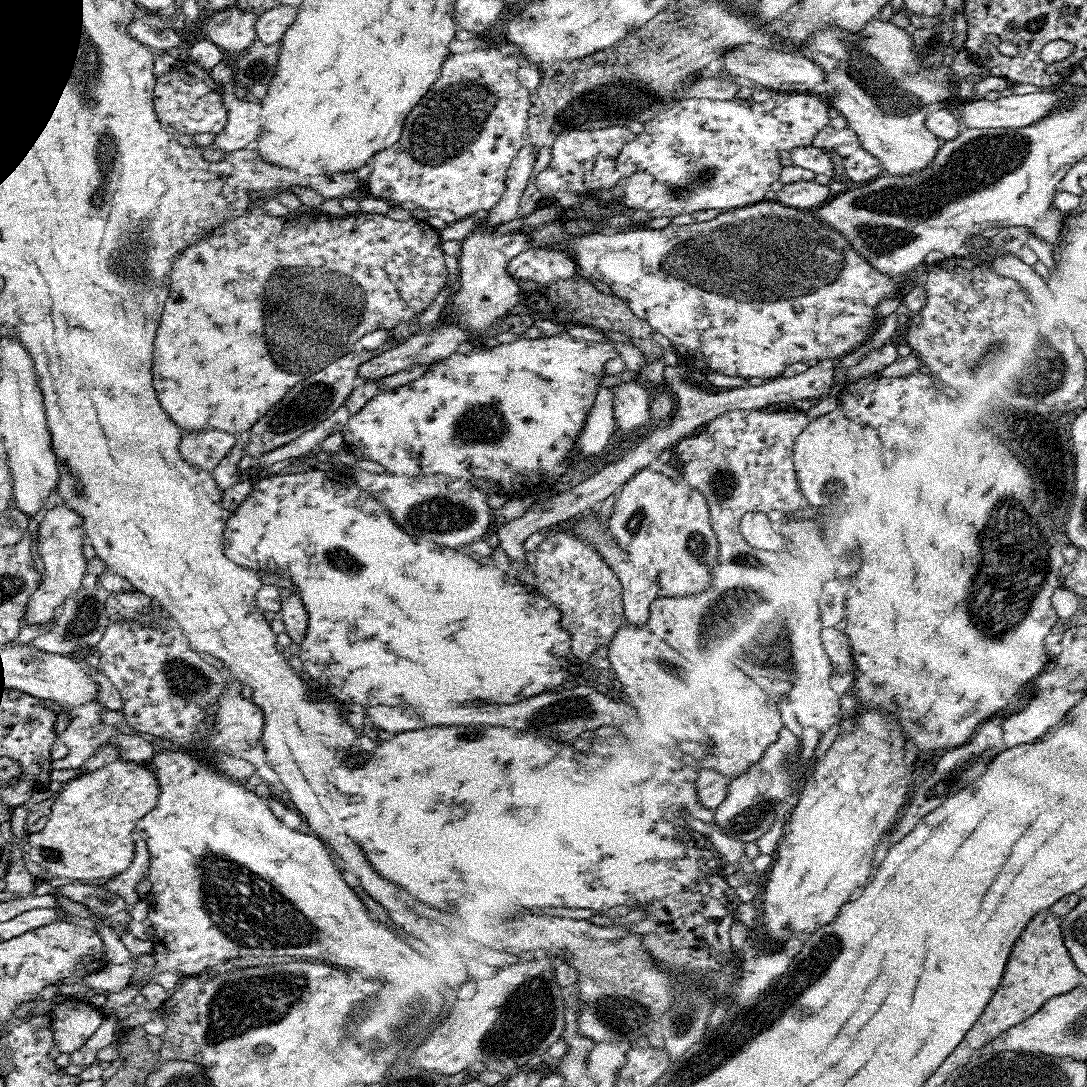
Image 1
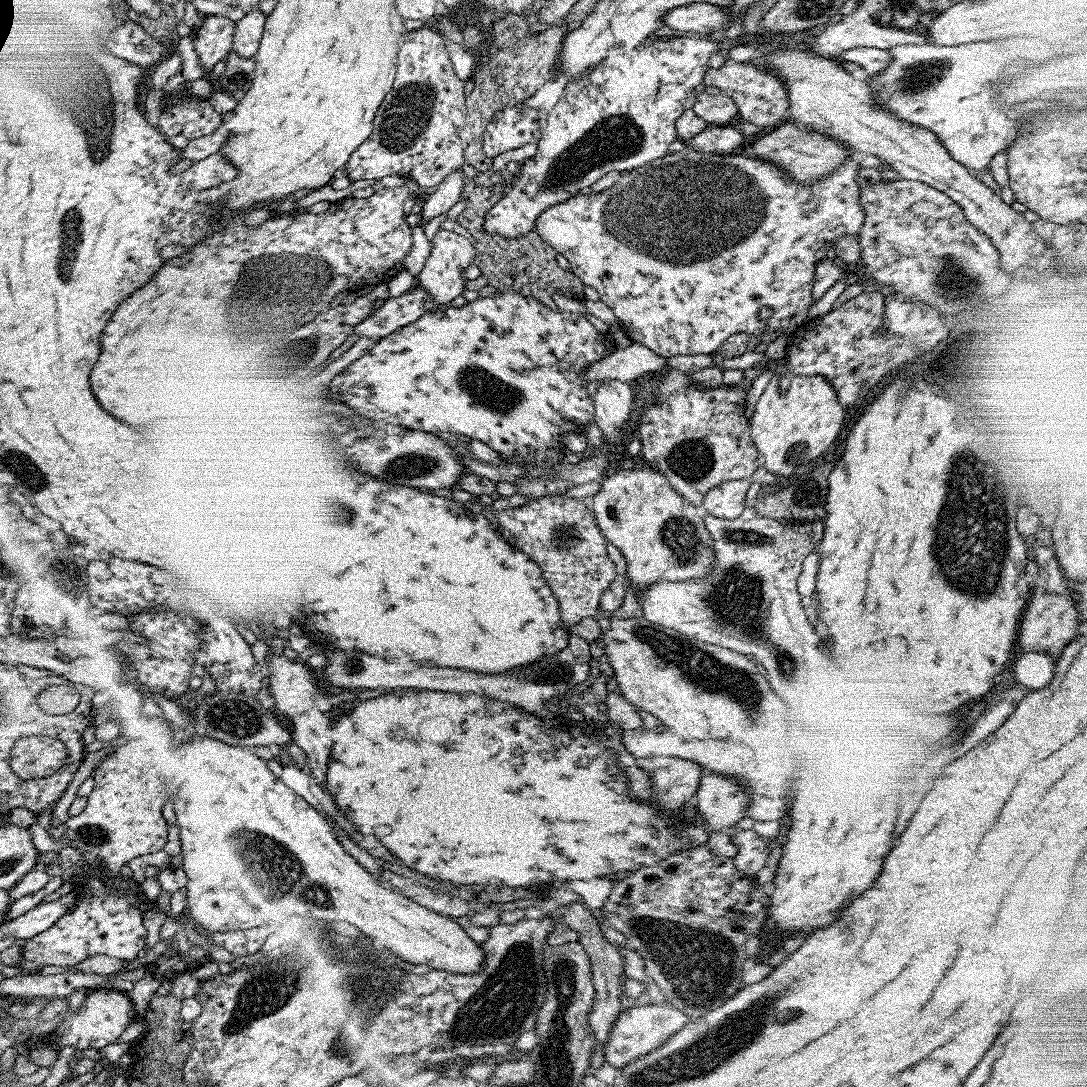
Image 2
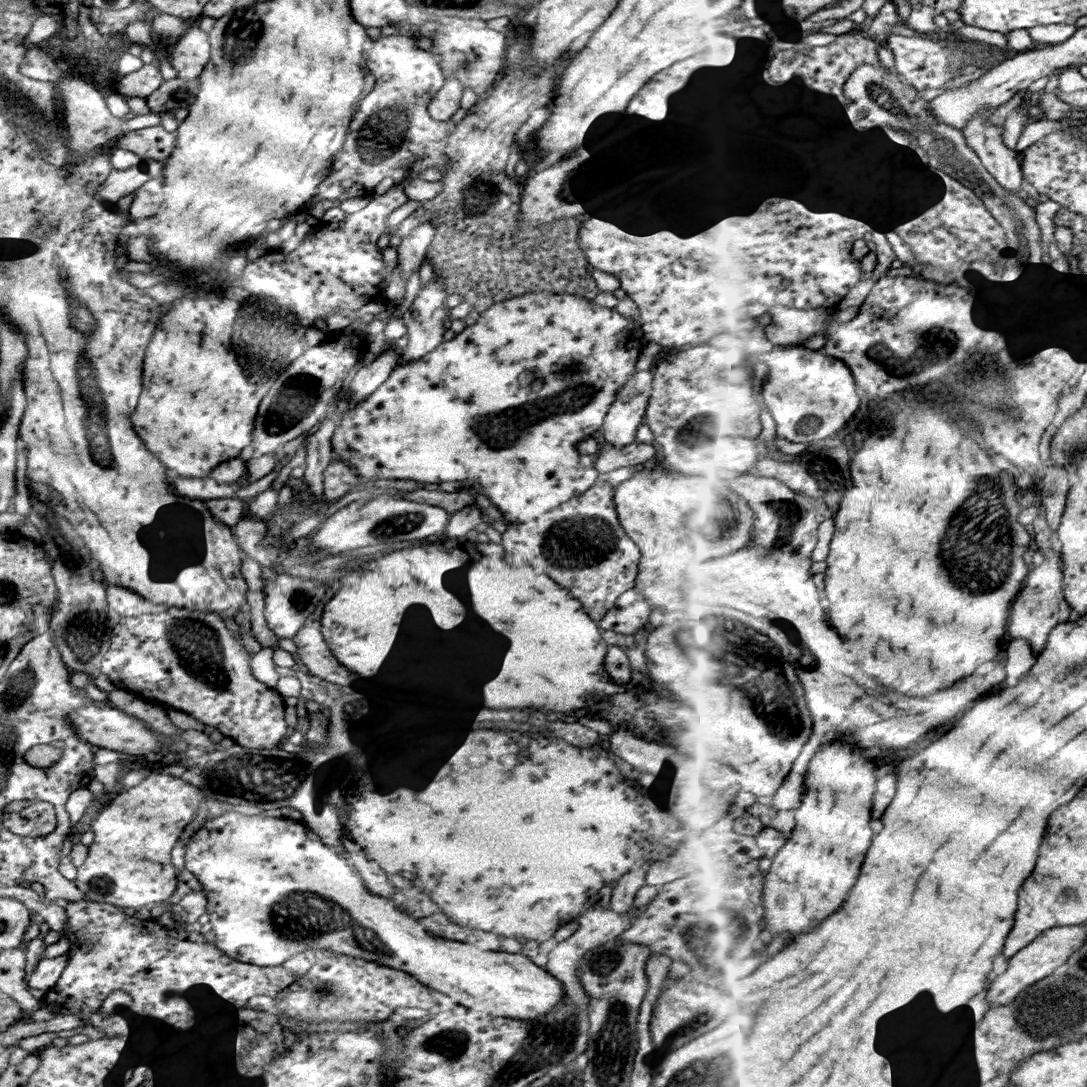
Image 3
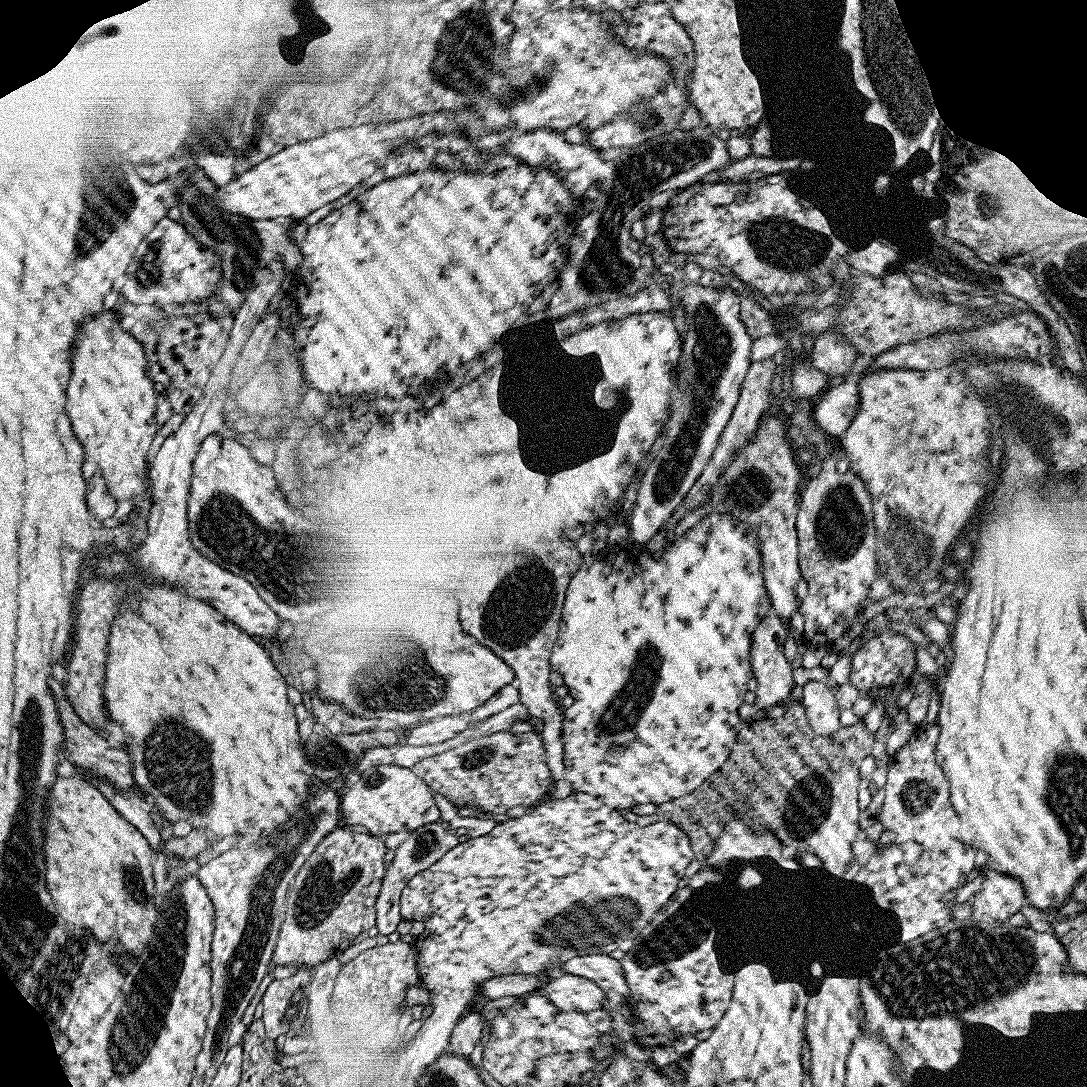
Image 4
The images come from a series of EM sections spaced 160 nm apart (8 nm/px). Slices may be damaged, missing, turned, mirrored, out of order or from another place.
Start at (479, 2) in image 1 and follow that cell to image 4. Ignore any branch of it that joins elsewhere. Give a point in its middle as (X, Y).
(1000, 897)

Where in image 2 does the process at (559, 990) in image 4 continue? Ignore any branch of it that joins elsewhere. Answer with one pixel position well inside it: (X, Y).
(719, 110)

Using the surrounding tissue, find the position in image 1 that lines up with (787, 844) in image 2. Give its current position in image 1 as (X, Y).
(773, 875)

